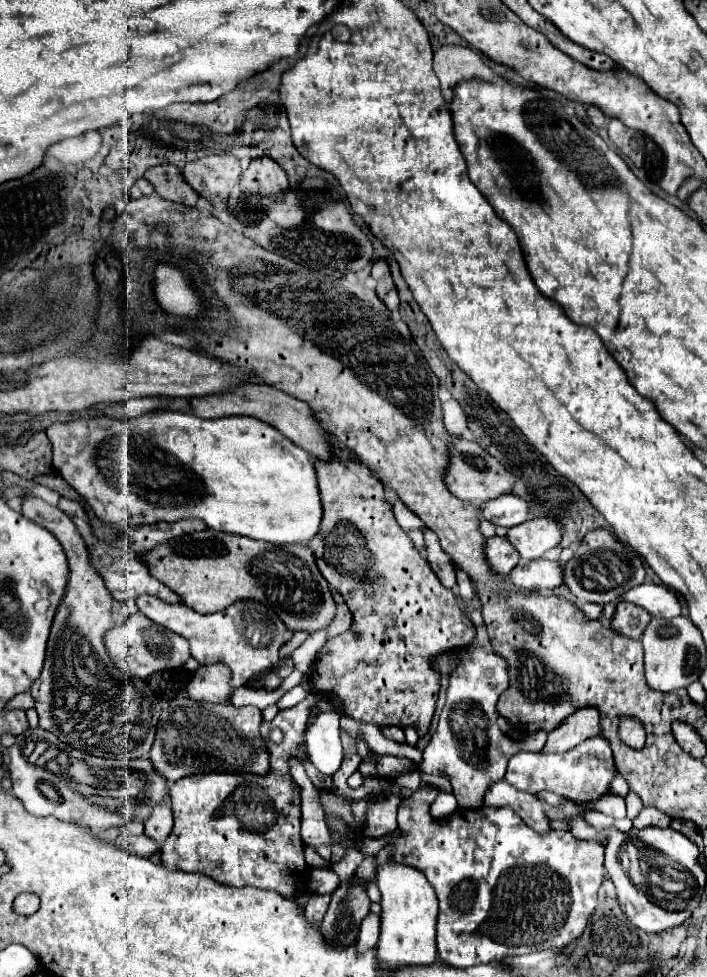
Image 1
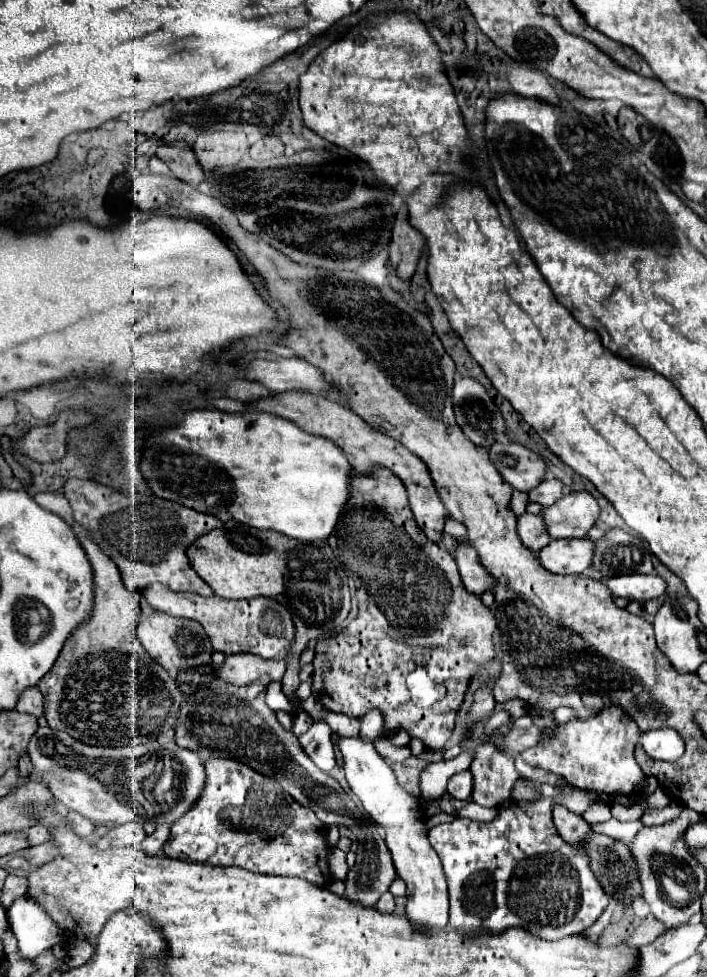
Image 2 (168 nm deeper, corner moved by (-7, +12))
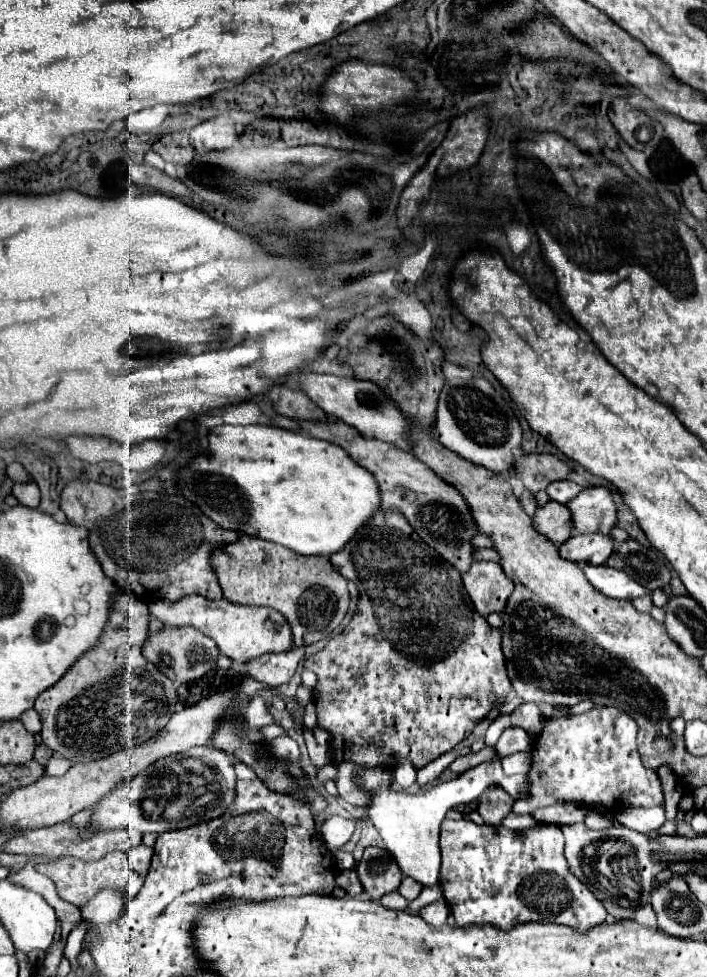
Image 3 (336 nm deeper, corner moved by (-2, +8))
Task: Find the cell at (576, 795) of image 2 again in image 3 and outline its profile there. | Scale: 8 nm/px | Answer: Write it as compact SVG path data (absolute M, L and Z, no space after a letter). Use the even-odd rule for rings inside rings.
M445 818L441 824L439 840L440 886L458 926L490 924L500 930L510 930L512 926L524 922L554 922L586 932L606 920L604 904L568 872L564 858L564 838L560 826L556 824L544 824L526 832L514 832L504 826L478 826L469 818Z

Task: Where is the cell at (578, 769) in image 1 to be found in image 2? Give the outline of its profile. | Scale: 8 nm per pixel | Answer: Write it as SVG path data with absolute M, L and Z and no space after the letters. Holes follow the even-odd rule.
M611 706L603 708L589 720L575 718L567 724L557 726L555 734L551 734L539 746L525 750L521 758L533 768L543 768L547 772L563 776L567 784L579 790L591 790L609 796L631 794L647 778L633 756L639 738L641 732L637 724L631 718L627 718L621 708Z

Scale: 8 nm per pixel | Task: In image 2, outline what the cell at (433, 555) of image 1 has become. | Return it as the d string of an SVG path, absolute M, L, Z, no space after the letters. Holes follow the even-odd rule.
M459 542L451 554L457 562L457 568L467 592L481 596L485 590L491 590L495 582L491 582L491 576L483 570L483 566L479 566L479 560L475 558L475 550L471 550L471 546L467 546L465 542Z

